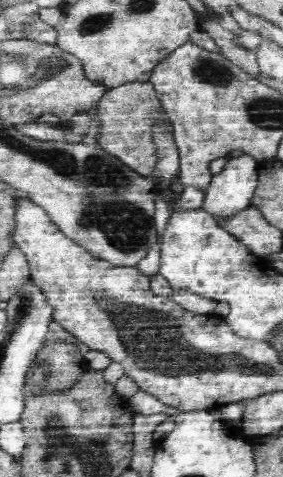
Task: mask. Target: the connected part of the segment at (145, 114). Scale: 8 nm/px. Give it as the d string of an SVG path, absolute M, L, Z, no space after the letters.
M129 82L110 88L97 103L91 114L96 115L101 122L100 135L97 135L95 145L98 145L110 155L115 155L130 169L140 173L141 176L150 178L155 165L157 165L157 145L153 142L152 127L159 118L169 118L154 90L154 85L149 82Z

